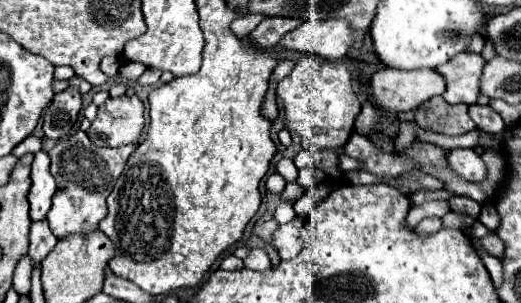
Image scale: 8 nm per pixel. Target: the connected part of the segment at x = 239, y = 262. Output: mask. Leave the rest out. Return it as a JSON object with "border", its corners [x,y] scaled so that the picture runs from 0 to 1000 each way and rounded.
{"border":[[[438,842],[426,851],[422,888],[438,894],[453,894],[468,884],[466,858],[451,848],[451,842]]]}

